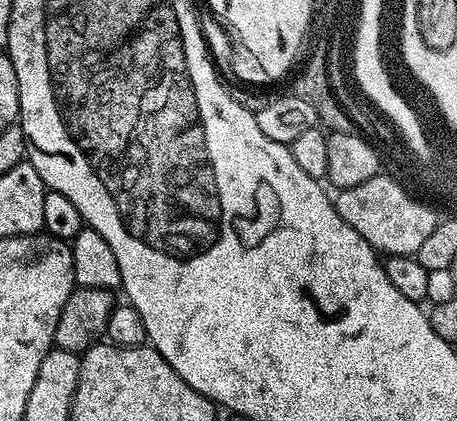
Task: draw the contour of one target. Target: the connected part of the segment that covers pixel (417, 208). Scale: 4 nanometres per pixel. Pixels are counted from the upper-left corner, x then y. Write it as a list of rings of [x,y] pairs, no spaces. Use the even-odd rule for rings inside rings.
[[[381,174],[376,177],[375,185],[360,184],[350,188],[340,189],[335,196],[339,205],[337,213],[355,234],[359,234],[368,242],[374,251],[387,256],[415,256],[424,239],[431,234],[431,230],[437,225],[439,216],[428,203],[409,194],[403,187],[400,179],[392,180],[391,177]],[[382,208],[381,216],[375,213]]]

